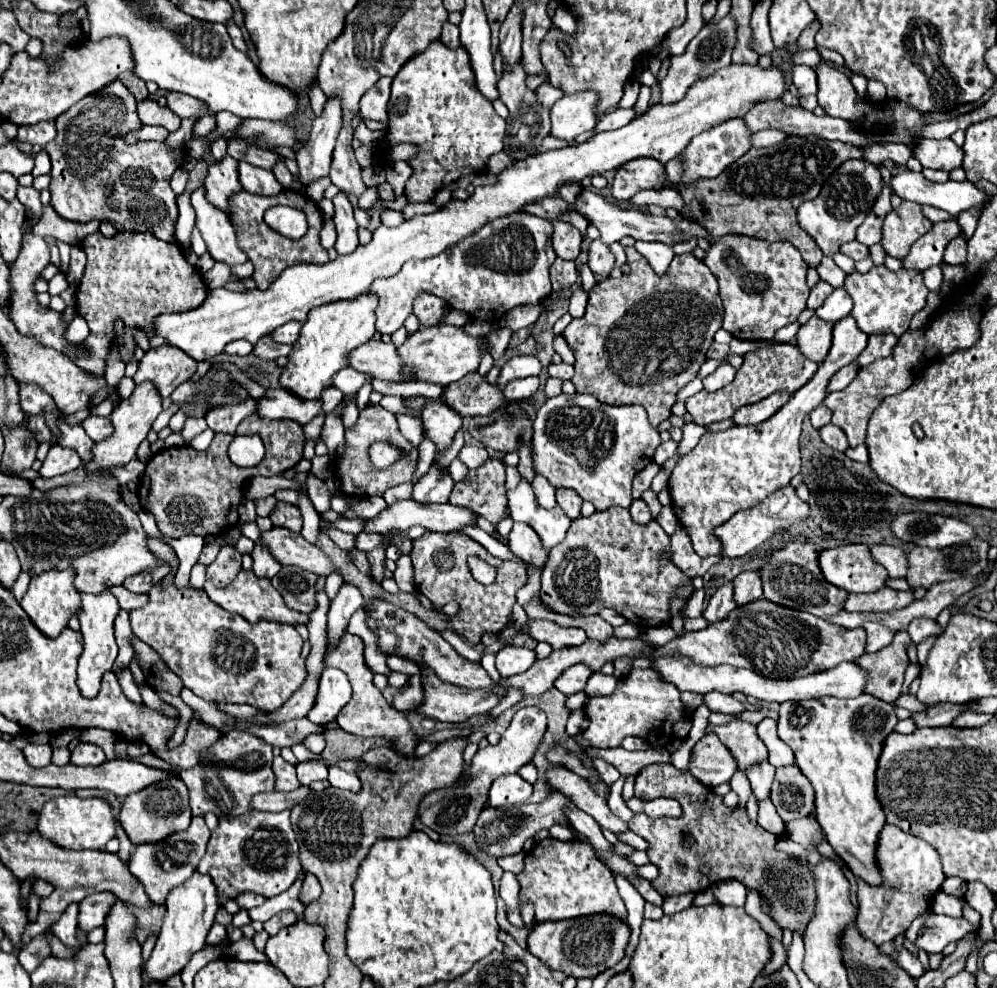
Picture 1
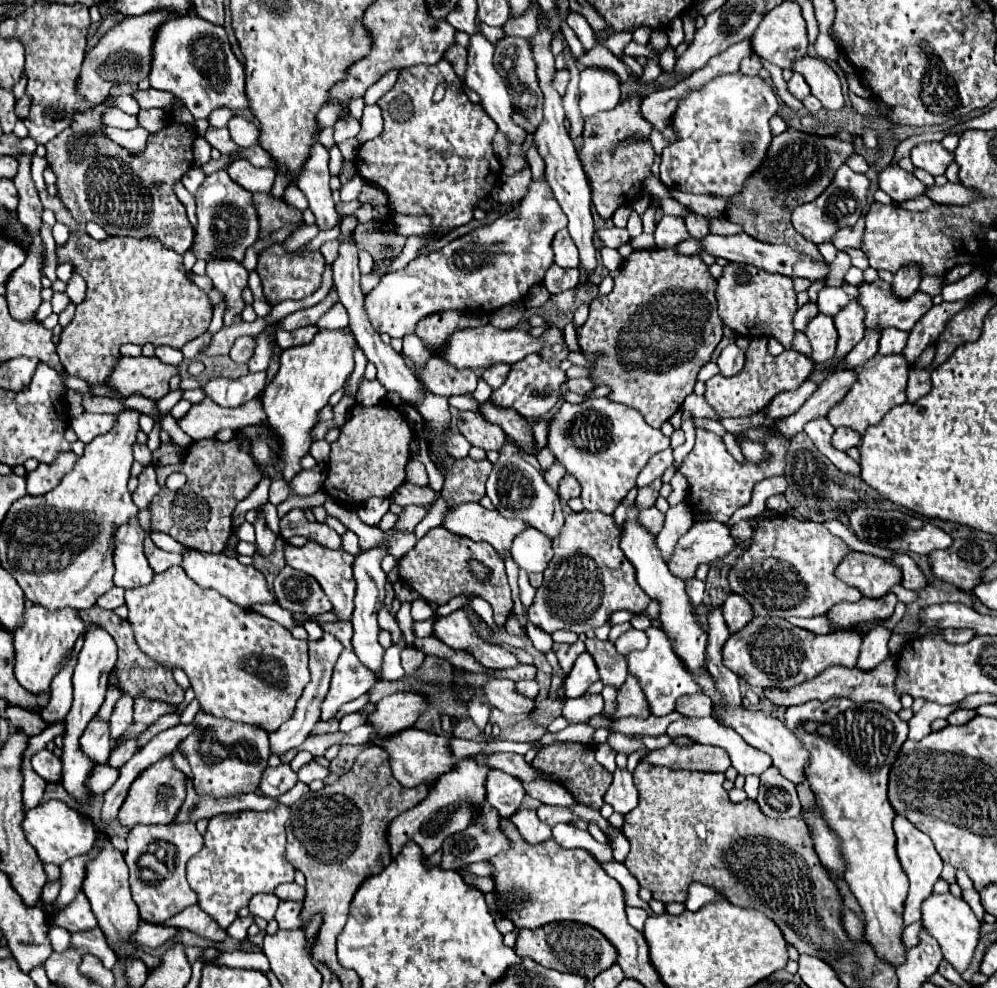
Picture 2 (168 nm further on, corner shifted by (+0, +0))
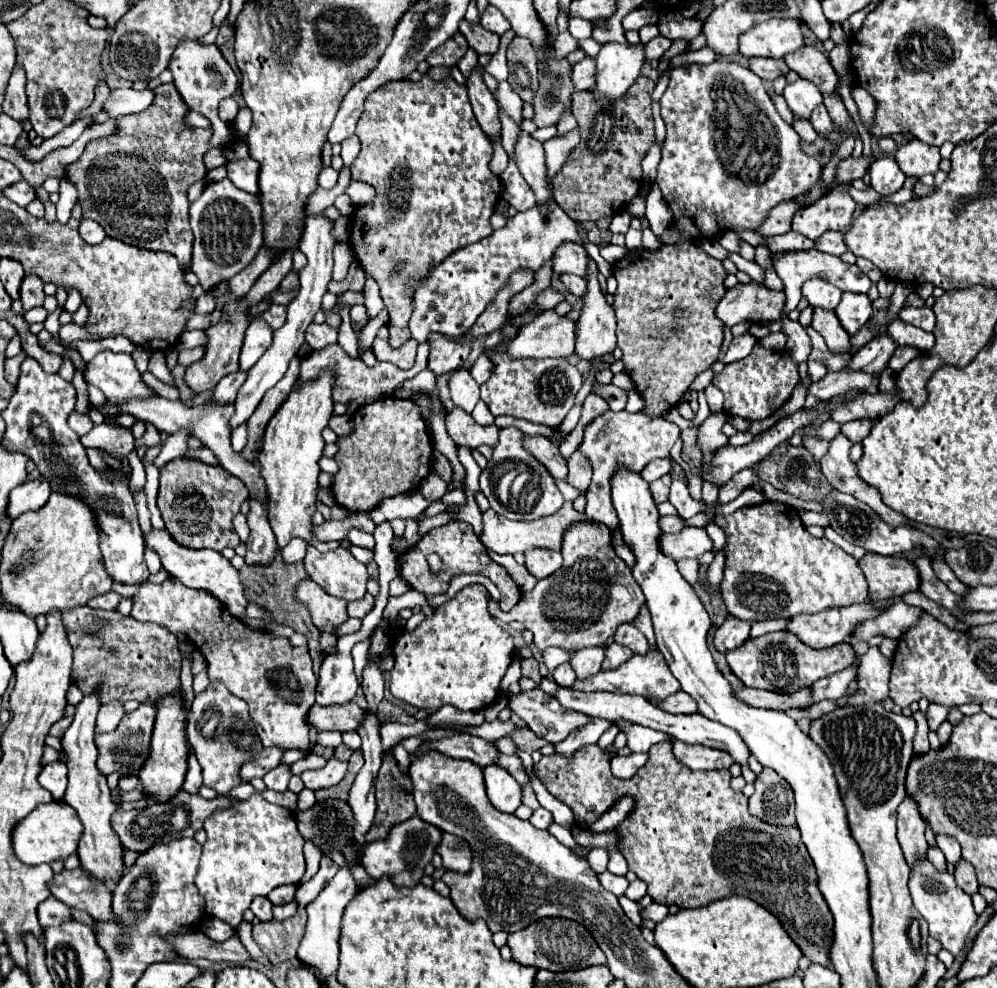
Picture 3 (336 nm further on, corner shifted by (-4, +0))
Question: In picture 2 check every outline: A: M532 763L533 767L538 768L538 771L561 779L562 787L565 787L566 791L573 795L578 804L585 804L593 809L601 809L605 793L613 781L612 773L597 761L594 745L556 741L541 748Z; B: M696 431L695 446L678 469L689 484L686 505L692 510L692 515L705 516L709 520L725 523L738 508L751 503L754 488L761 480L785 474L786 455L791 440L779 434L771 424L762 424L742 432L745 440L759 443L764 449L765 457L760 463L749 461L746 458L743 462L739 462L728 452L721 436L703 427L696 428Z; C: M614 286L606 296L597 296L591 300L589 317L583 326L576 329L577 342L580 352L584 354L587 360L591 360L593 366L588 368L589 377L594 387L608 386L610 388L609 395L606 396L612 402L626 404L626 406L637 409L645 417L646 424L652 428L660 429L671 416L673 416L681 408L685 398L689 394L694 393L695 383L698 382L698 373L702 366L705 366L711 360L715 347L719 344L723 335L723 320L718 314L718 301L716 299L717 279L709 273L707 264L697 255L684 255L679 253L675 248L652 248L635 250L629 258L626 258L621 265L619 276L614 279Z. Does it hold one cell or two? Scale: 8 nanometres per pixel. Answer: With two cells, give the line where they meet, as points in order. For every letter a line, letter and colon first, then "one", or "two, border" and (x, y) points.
A: one
B: one
C: one

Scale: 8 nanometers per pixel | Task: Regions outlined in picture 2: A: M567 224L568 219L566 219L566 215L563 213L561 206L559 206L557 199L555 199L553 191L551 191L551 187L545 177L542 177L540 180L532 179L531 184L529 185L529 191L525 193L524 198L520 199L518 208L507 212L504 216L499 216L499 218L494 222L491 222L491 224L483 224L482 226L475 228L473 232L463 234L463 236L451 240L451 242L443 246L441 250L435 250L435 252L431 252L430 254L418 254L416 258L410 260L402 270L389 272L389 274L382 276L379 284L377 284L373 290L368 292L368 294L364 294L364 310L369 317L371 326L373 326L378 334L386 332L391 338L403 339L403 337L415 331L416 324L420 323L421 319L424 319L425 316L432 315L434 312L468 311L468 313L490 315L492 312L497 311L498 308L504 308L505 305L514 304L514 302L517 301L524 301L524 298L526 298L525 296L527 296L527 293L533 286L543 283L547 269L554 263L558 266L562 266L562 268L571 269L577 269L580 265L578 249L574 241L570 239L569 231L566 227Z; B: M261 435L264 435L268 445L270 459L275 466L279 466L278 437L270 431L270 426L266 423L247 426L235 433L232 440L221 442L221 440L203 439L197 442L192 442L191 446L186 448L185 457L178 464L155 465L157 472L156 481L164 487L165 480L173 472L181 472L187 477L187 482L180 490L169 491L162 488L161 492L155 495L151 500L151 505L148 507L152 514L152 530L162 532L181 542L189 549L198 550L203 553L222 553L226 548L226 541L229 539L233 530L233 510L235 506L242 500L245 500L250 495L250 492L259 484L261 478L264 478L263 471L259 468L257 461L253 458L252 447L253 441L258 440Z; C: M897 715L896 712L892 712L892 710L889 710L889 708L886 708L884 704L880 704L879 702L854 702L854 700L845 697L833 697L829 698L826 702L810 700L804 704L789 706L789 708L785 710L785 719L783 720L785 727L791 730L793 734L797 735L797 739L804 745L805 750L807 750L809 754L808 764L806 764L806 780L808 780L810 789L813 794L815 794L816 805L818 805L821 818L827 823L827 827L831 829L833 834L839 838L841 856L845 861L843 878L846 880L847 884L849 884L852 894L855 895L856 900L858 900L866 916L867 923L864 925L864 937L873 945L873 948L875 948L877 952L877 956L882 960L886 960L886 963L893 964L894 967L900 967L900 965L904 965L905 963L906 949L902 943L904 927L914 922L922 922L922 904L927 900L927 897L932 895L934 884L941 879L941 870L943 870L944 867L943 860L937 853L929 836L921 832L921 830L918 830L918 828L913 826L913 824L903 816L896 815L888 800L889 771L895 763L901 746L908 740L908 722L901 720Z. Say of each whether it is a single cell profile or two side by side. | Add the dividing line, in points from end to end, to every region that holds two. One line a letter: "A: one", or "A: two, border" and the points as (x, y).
A: two, border (566, 227), (559, 229), (551, 240), (554, 262)
B: one
C: two, border (895, 814), (891, 823), (895, 837), (895, 853), (908, 879), (902, 910), (904, 926)

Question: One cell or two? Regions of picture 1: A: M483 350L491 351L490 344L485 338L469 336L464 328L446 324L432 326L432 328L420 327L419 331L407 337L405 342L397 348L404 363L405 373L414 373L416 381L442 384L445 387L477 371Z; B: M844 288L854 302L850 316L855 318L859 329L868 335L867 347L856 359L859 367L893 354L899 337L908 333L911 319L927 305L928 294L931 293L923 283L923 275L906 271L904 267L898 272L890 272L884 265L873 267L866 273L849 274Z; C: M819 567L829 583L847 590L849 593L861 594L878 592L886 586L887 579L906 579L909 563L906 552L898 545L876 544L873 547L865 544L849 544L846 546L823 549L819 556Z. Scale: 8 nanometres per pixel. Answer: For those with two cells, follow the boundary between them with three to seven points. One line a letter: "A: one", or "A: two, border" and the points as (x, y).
A: one
B: two, border (868, 335), (890, 331), (899, 336)
C: two, border (870, 547), (870, 553), (890, 576)

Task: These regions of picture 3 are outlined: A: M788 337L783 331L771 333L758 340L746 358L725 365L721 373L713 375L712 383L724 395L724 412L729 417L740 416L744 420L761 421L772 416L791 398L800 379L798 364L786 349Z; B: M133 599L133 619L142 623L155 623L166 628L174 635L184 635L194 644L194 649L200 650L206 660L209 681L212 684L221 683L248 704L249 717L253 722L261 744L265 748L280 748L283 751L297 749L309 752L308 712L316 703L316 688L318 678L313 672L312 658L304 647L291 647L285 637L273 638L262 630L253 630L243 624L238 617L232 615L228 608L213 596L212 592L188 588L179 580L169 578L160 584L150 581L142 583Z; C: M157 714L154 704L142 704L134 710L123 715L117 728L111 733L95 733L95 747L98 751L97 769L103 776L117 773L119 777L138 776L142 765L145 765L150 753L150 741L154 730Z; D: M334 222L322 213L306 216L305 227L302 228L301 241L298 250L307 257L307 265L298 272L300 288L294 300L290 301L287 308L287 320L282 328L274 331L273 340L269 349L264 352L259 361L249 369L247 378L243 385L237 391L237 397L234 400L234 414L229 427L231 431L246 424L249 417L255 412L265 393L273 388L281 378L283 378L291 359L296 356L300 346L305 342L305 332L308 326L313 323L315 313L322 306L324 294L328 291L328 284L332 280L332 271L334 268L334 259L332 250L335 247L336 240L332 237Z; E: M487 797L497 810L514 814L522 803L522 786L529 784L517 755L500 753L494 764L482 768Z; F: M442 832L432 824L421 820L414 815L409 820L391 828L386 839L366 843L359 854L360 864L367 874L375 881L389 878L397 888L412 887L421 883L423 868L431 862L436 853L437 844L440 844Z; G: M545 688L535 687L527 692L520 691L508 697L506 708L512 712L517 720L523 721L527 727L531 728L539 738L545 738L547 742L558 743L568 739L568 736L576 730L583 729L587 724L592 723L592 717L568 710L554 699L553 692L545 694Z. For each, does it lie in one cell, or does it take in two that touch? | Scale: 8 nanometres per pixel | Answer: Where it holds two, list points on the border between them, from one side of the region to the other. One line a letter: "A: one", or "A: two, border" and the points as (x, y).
A: two, border (758, 343), (769, 349), (785, 349)
B: one
C: one
D: one
E: two, border (495, 762), (501, 765), (521, 786)
F: one
G: one

